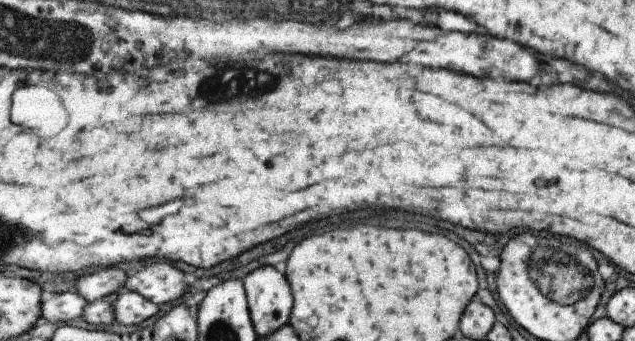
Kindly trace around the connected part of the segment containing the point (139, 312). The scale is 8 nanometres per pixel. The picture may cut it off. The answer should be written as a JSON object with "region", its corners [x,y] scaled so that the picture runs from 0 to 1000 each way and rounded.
{"region":[[[208,850],[186,865],[178,891],[184,941],[192,953],[217,953],[252,918],[247,889]]]}

